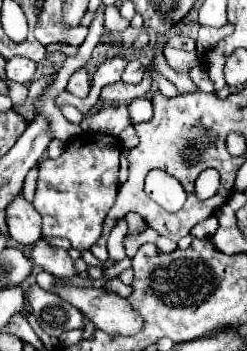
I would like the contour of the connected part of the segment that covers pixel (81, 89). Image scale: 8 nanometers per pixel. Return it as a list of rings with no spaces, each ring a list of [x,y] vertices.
[[[78,70],[76,74],[72,74],[70,82],[68,82],[68,88],[66,88],[70,94],[78,96],[78,98],[86,98],[88,92],[90,92],[90,80],[88,80],[88,74],[86,70]]]

